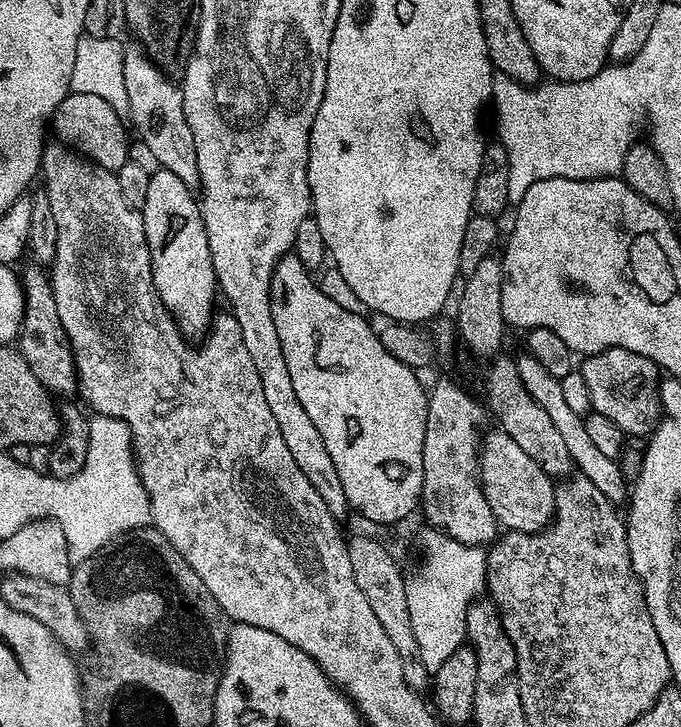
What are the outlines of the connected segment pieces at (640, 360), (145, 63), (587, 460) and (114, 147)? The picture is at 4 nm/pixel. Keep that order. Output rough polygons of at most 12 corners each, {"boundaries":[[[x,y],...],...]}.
{"boundaries":[[[625,348],[578,370],[593,411],[629,437],[647,438],[662,415],[662,372]],[[124,48],[127,115],[159,167],[199,185],[181,85]],[[530,355],[516,369],[562,434],[579,473],[609,498],[624,488],[615,456],[602,454],[570,410],[561,381]],[[69,91],[55,139],[111,172],[130,159],[121,113]]]}

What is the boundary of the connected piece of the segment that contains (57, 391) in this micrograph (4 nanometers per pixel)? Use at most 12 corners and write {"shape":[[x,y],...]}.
{"shape":[[43,267],[20,276],[18,351],[57,397],[78,392],[76,360]]}

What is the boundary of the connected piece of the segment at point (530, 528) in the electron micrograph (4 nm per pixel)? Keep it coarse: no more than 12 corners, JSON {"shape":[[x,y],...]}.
{"shape":[[503,430],[485,431],[480,488],[497,525],[543,532],[553,477]]}

